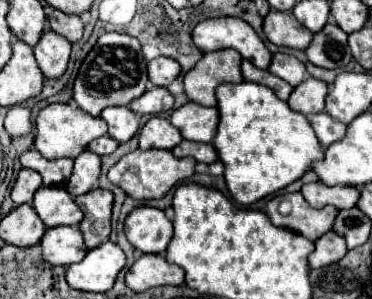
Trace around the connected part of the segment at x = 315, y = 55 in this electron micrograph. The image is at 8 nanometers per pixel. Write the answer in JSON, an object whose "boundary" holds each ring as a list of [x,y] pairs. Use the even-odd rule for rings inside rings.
{"boundary":[[[334,22],[326,24],[318,34],[314,34],[314,40],[306,50],[306,56],[314,66],[320,68],[328,70],[346,68],[348,62],[352,60],[348,34],[342,28],[338,28]]]}

